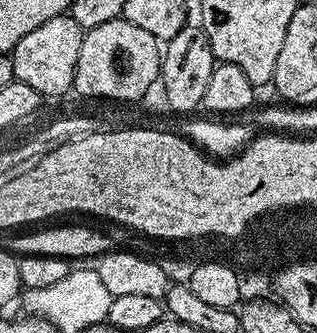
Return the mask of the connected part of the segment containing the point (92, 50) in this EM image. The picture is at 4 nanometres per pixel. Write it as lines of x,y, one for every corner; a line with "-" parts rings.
122,19
101,23
101,27
86,30
81,43
81,55
77,55
74,92
83,97
104,97
107,103
139,103
151,89
151,84
161,77
161,45
149,31
133,27
133,23

